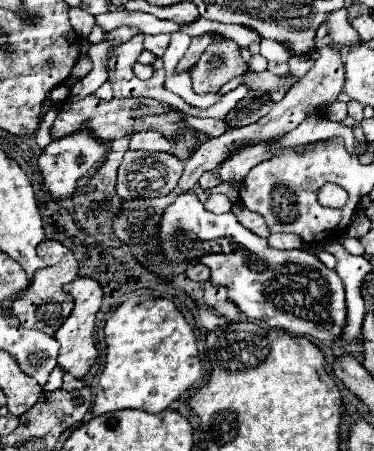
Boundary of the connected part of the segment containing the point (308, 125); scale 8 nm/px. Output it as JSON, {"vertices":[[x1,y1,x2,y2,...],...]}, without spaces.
{"vertices":[[312,115,307,117,294,131,286,133,282,139,272,141,274,147,290,147,290,145,302,145,302,143,314,143,324,141,332,137,342,137,346,150,358,155,355,150,355,138,353,129,343,123,332,122,324,116]]}

